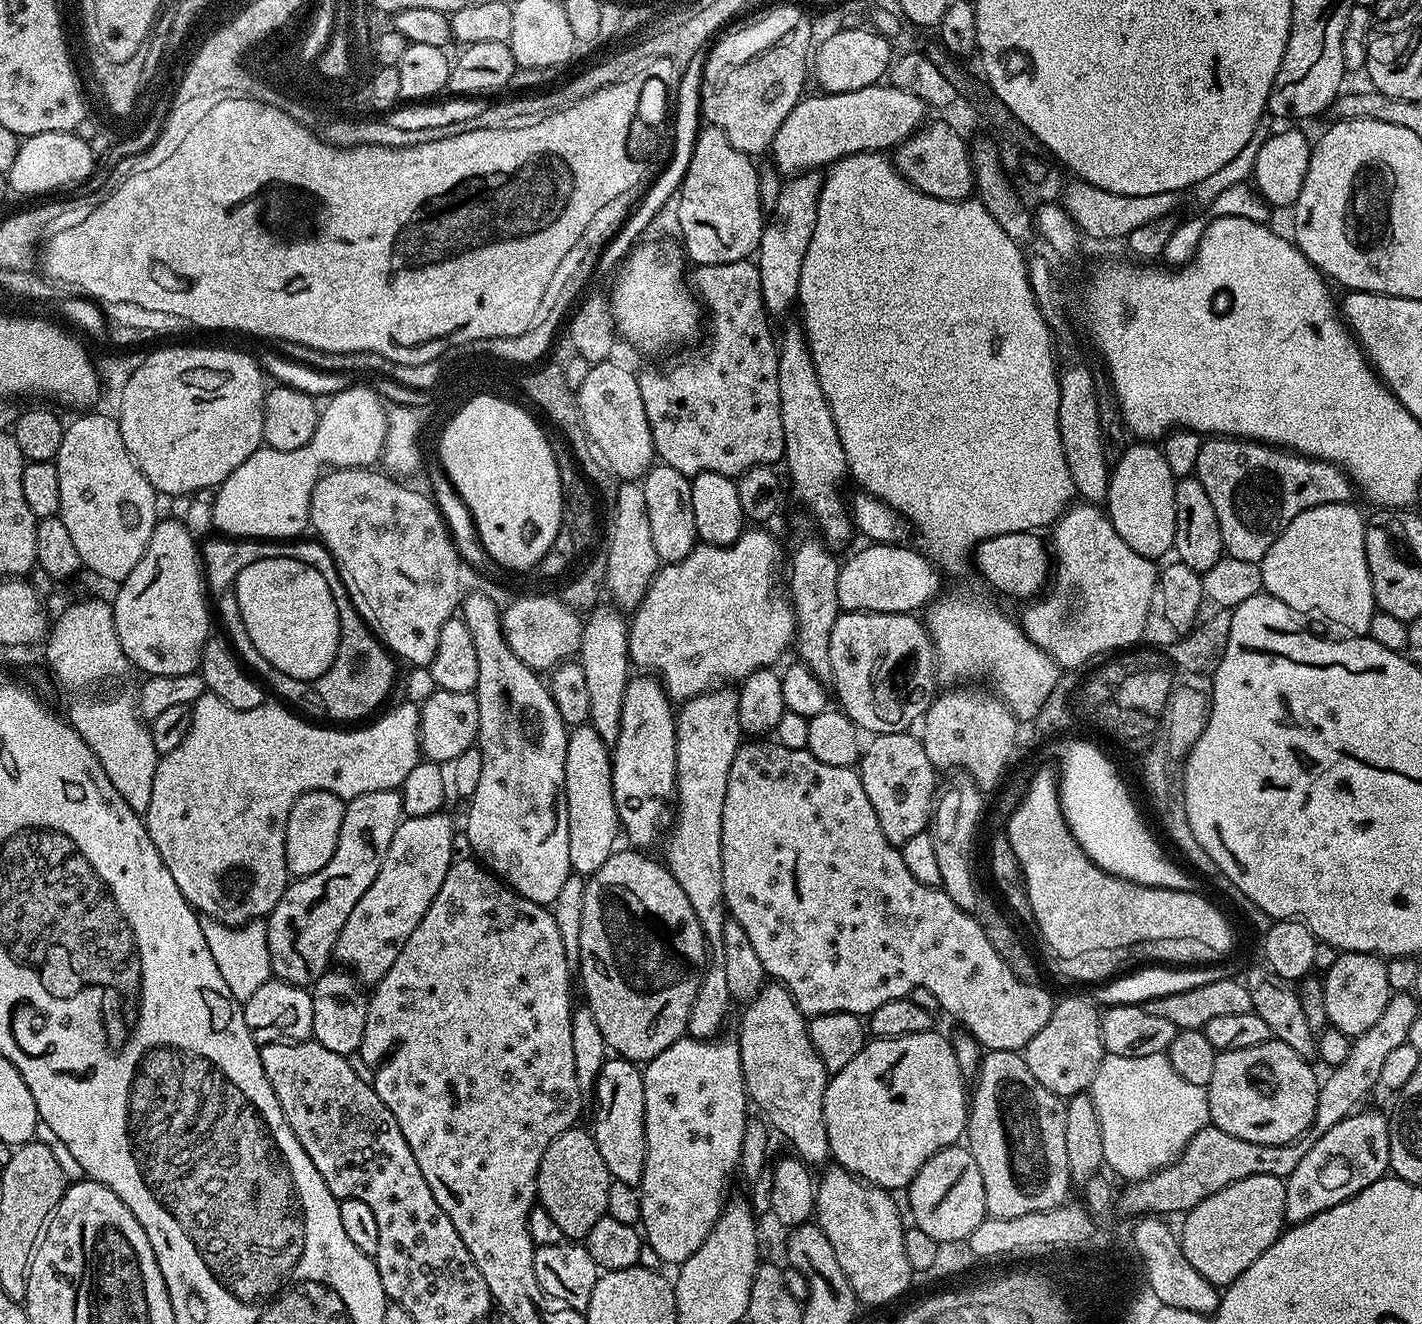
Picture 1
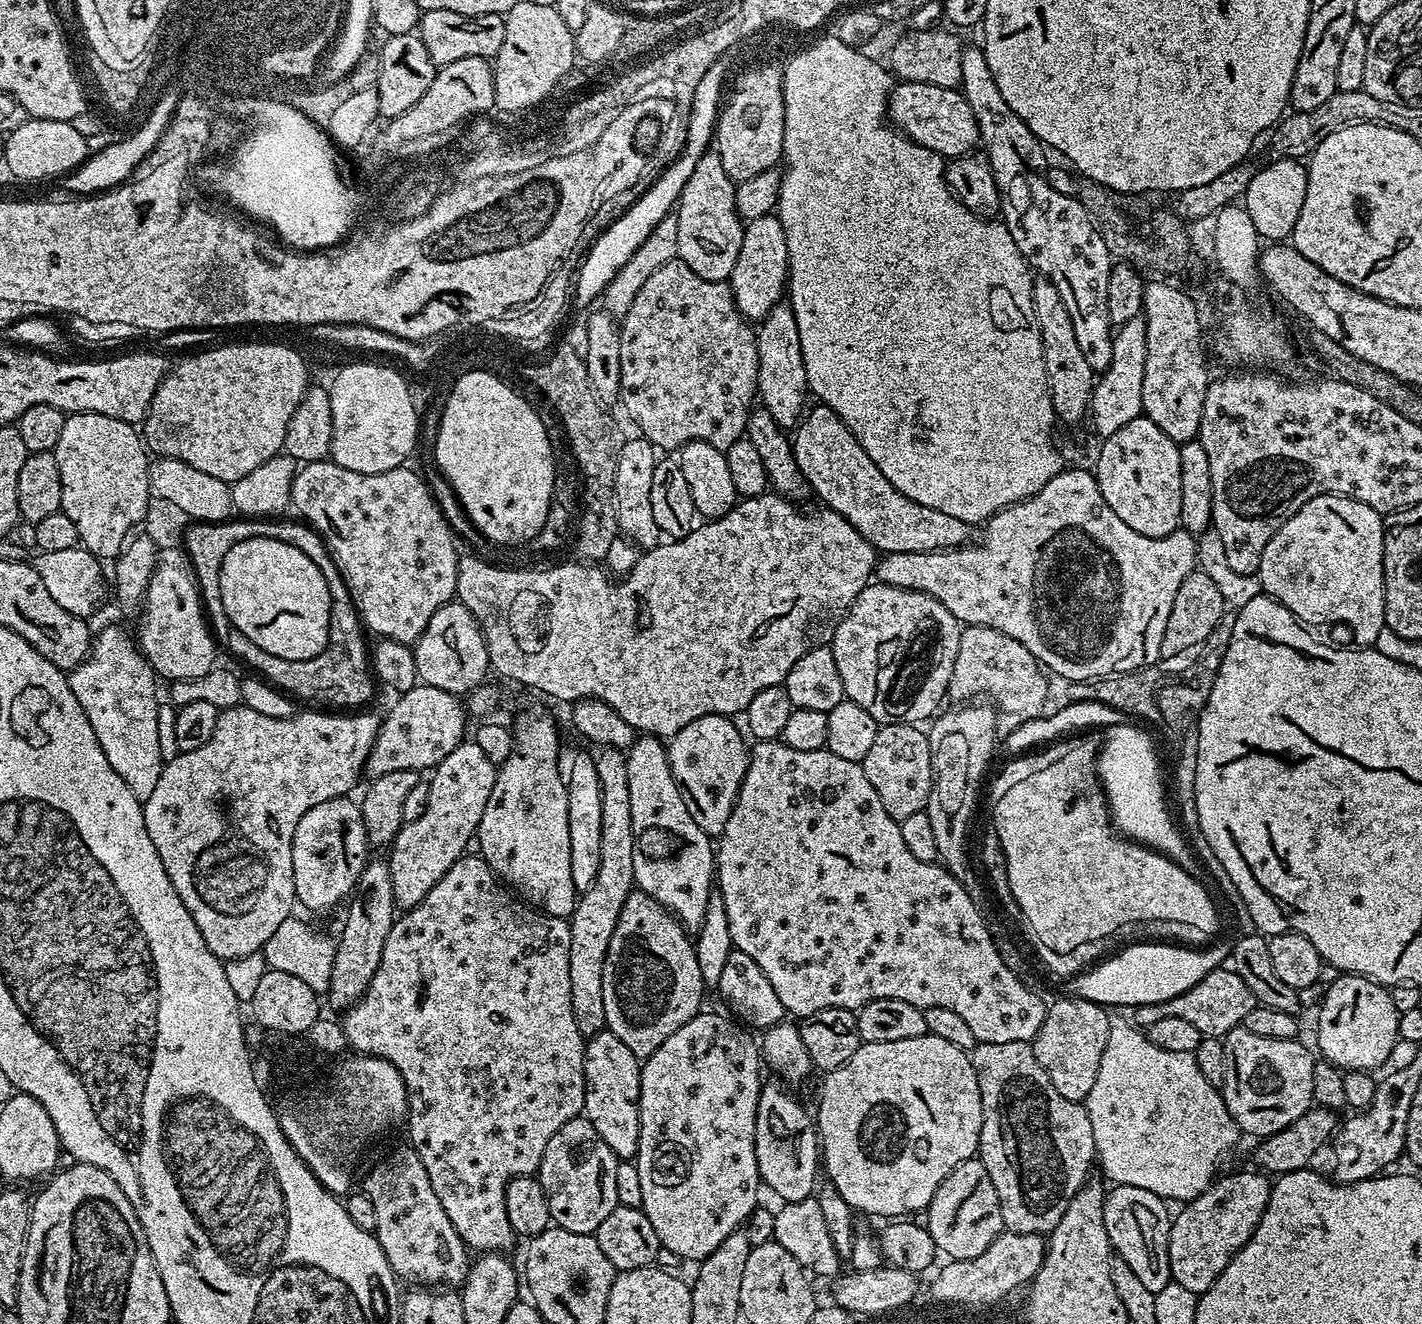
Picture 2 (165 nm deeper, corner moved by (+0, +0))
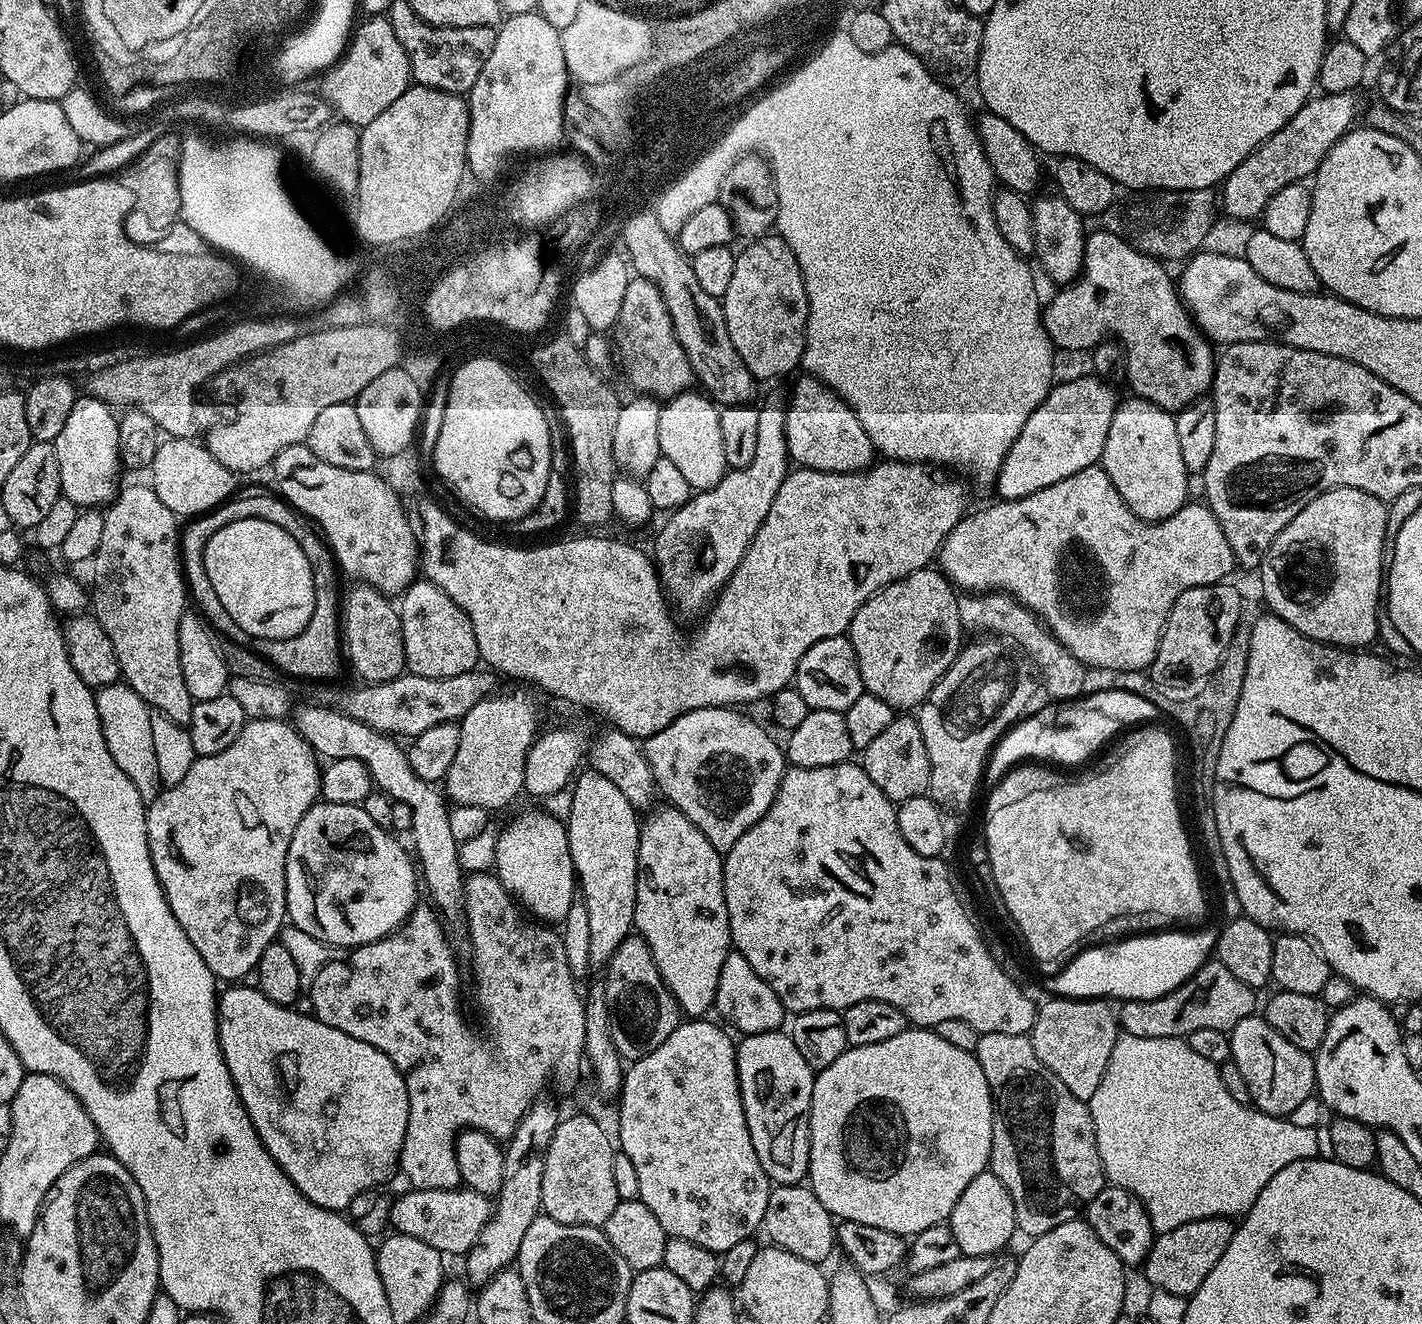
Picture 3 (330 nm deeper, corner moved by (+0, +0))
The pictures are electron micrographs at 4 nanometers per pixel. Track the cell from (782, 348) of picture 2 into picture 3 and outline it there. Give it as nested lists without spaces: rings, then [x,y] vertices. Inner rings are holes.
[[[768,400],[765,404],[761,403],[759,409],[758,438],[754,441],[754,458],[750,466],[731,469],[725,472],[722,482],[718,482],[716,488],[697,491],[692,499],[686,501],[681,508],[675,509],[669,515],[672,517],[656,532],[656,541],[652,544],[653,549],[651,548],[654,563],[660,573],[663,587],[670,593],[675,611],[680,611],[684,616],[699,617],[716,599],[720,589],[734,574],[738,562],[742,562],[746,550],[752,545],[752,539],[758,534],[758,526],[762,526],[766,514],[770,514],[774,494],[778,494],[778,486],[782,486],[782,482],[788,477],[790,457],[786,444],[785,401]]]

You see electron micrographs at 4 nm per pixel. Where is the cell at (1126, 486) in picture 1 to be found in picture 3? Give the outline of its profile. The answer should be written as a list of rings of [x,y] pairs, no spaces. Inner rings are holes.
[[[1131,398],[1121,399],[1116,405],[1116,413],[1110,422],[1110,430],[1106,434],[1106,446],[1098,461],[1106,470],[1110,482],[1114,482],[1114,490],[1122,494],[1122,502],[1139,518],[1159,522],[1178,514],[1178,510],[1189,503],[1186,492],[1188,471],[1186,462],[1182,462],[1182,450],[1178,446],[1178,426],[1175,415],[1158,406],[1154,402]]]

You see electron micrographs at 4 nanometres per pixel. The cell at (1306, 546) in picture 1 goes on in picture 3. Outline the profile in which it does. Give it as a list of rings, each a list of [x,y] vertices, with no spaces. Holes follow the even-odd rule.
[[[1332,488],[1330,491],[1324,492],[1318,498],[1314,498],[1314,502],[1310,502],[1305,508],[1298,510],[1298,514],[1294,514],[1294,518],[1290,518],[1290,522],[1281,530],[1278,538],[1274,538],[1274,542],[1270,542],[1270,550],[1266,550],[1259,572],[1265,590],[1263,603],[1268,604],[1267,611],[1271,615],[1283,618],[1287,624],[1294,626],[1294,630],[1298,630],[1303,636],[1308,636],[1311,640],[1319,640],[1321,644],[1331,644],[1349,650],[1363,649],[1372,639],[1375,641],[1378,636],[1376,607],[1379,604],[1381,607],[1382,604],[1382,585],[1386,580],[1386,541],[1388,539],[1388,504],[1385,501],[1374,498],[1374,494],[1366,494],[1362,490],[1353,488]]]

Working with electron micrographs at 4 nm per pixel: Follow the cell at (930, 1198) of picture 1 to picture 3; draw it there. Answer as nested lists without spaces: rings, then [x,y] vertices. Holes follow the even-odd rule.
[[[990,1170],[978,1174],[974,1182],[970,1182],[966,1190],[962,1190],[962,1198],[958,1198],[946,1222],[951,1226],[963,1255],[1000,1254],[996,1252],[1002,1251],[1011,1242],[1012,1235],[1017,1235],[1018,1232],[1010,1190],[1006,1190],[1006,1186],[1002,1186],[1000,1179]]]

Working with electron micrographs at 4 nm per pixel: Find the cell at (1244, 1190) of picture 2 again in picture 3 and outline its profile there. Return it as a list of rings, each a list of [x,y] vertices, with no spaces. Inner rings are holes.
[[[1223,1216],[1202,1218],[1198,1222],[1186,1222],[1186,1226],[1178,1226],[1178,1230],[1159,1233],[1153,1239],[1150,1250],[1146,1254],[1142,1271],[1151,1287],[1168,1290],[1172,1294],[1190,1297],[1206,1282],[1206,1274],[1222,1258],[1222,1250],[1230,1242],[1234,1231],[1231,1219]]]

